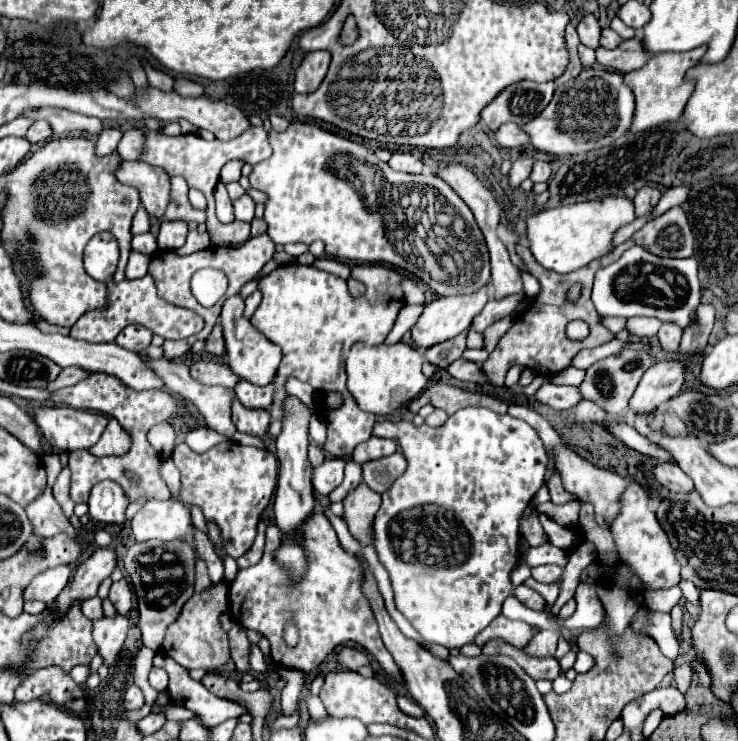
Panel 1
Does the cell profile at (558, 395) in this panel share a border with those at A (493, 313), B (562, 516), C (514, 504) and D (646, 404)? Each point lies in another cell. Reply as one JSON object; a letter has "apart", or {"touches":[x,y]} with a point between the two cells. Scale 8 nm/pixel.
{"A":"apart","B":"apart","C":"apart","D":"apart"}

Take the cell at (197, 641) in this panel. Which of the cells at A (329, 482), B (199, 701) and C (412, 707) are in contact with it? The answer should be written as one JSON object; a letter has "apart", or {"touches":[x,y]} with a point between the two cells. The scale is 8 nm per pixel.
{"A":"apart","B":{"touches":[175,660]},"C":"apart"}

